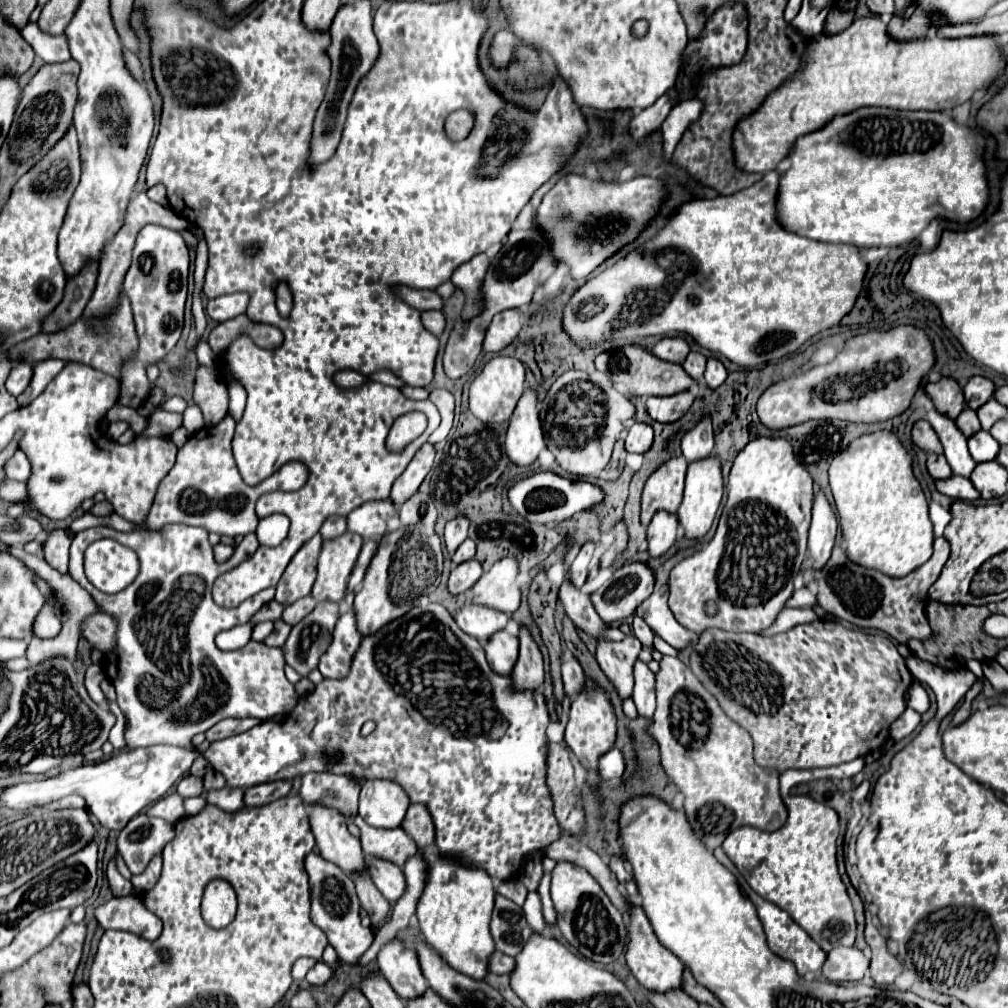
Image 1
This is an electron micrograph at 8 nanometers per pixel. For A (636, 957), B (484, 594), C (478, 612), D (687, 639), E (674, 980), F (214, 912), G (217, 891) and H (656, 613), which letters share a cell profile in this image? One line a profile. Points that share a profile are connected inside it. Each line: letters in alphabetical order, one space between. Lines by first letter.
A E
B
C
D H
F G

